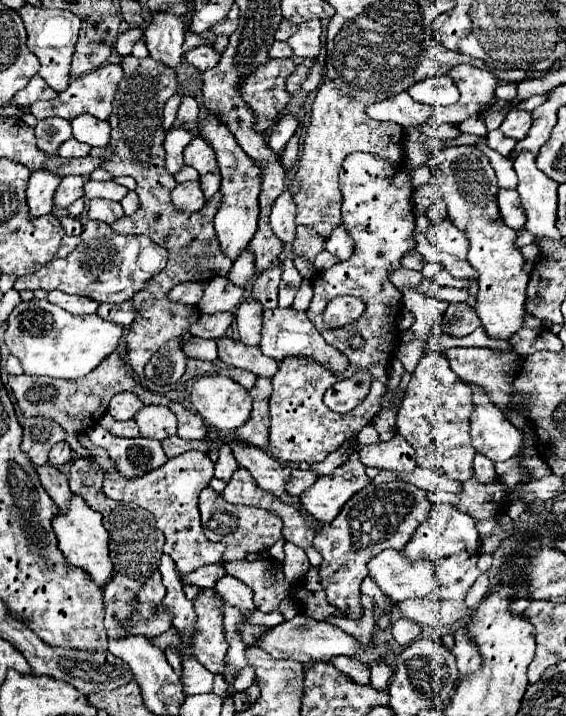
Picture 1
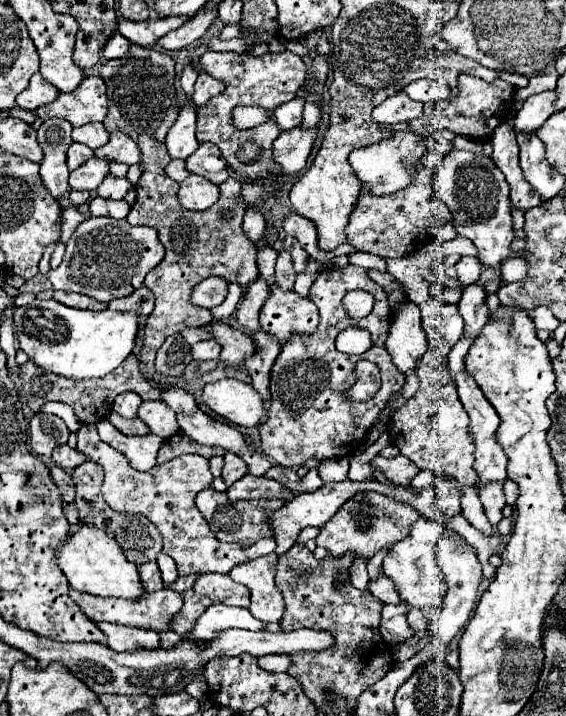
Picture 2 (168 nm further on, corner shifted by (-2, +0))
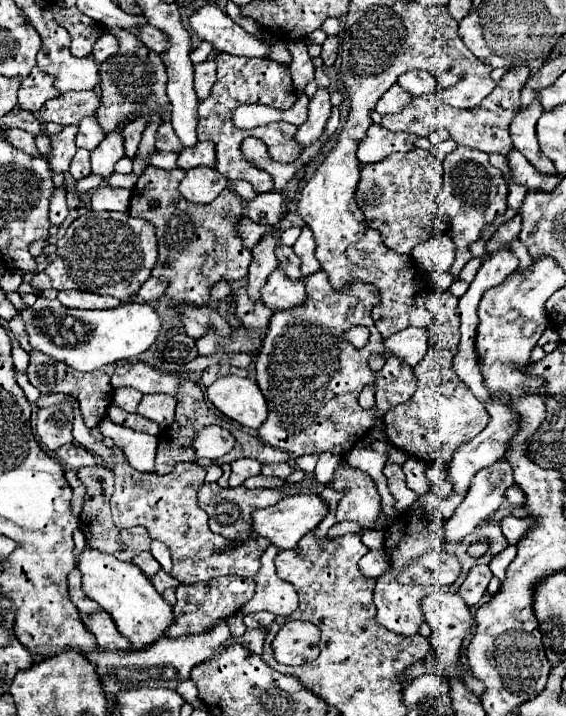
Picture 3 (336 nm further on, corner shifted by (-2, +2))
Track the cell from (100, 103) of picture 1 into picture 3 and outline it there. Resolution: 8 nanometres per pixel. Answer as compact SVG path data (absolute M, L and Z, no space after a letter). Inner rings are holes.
M68 91L62 93L40 109L42 121L54 121L62 125L78 125L82 117L94 115L100 107L100 97L94 91Z

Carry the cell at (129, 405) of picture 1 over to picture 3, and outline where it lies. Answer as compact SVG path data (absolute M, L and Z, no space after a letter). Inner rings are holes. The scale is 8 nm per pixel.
M120 387L120 389L114 389L114 401L128 413L136 413L136 407L138 403L142 401L142 393L138 389L132 389L132 387Z

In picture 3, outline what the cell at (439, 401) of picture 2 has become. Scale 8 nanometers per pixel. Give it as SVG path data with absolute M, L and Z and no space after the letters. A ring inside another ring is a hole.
M432 291L428 295L426 307L434 315L434 321L428 327L428 353L414 367L418 389L406 403L392 407L384 415L390 443L422 461L452 461L452 453L462 443L476 437L490 419L484 405L476 401L472 393L468 393L466 385L456 377L452 369L452 359L460 341L456 305L458 297L454 297L450 291Z

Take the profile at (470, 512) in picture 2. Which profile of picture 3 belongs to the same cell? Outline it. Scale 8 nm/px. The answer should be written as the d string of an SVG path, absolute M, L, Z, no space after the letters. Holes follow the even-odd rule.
M509 545L509 551L501 552L498 557L494 557L490 561L490 571L500 579L500 583L504 583L504 577L506 577L506 571L508 571L508 565L510 561L513 561L517 554L517 548Z

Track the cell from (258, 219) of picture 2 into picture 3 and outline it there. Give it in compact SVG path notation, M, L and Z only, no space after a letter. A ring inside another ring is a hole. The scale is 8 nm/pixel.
M244 180L233 181L234 192L243 200L250 201L256 197L257 193L254 191L252 185Z

